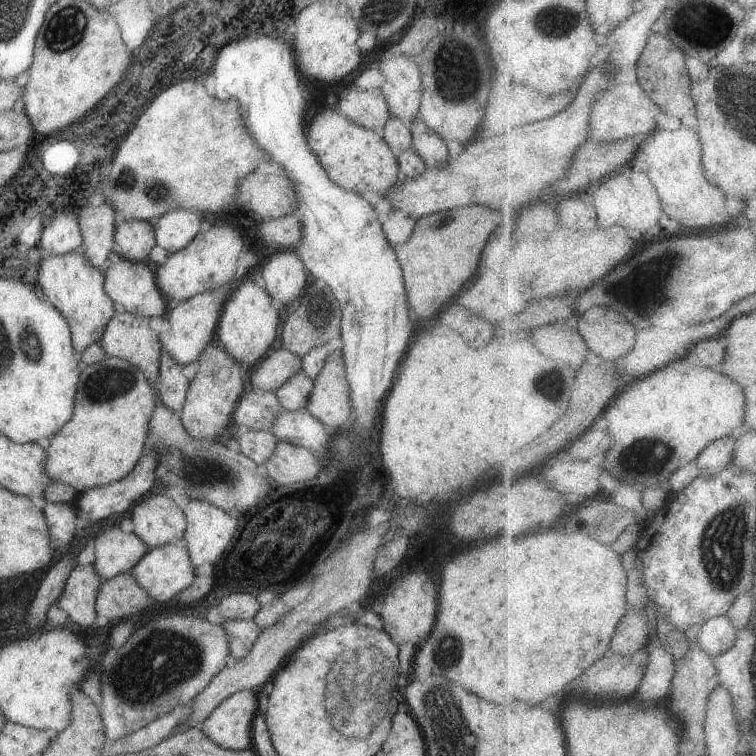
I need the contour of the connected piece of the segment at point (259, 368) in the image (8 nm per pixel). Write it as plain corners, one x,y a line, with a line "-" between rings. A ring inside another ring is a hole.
286,349
272,350
254,366
250,382
254,389
275,393
282,388
292,376
301,371
302,360
300,356
292,354

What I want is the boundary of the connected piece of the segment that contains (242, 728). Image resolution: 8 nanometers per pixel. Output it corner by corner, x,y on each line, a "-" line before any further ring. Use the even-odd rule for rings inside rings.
240,690
223,700
199,726
210,740
222,748
250,749
252,720
257,710
257,692

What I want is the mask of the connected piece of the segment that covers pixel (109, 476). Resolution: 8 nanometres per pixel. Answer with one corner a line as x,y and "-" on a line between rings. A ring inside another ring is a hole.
106,356
102,362
96,364
87,365
85,370
82,370
78,381
77,399
74,404
74,414
72,414
72,420
66,422
52,438
50,438
50,446
48,450
45,450
48,454
46,462
44,462
44,474
54,480
58,485
68,484
72,488
76,488
79,492
84,489
98,488
112,484
121,478
124,478
130,471
136,466
136,463
144,456
147,450
148,432
150,432
150,419
152,418
154,410
156,410
157,403
157,386
152,386
148,382
148,378
144,376
144,372
140,368
136,368
134,364
114,356

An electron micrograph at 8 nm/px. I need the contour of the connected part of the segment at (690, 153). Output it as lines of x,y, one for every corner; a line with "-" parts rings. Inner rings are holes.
683,126
676,132
670,130
657,130
654,138
642,143
642,148
638,156
644,162
650,164
650,176
654,184
660,190
660,196
666,206
666,212
672,218
678,218
682,224
690,228
714,228
714,226
726,226
732,222
732,216
726,208
726,194
720,186
714,186
708,176
706,176
706,166
704,166
704,150
702,150
701,134

